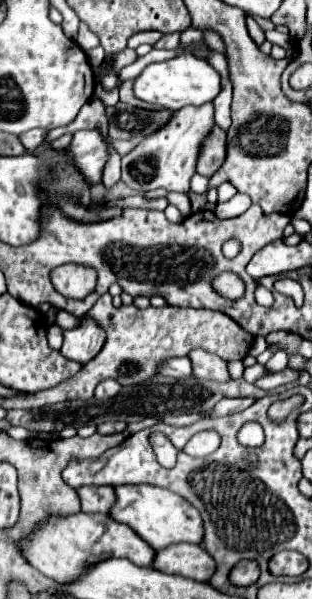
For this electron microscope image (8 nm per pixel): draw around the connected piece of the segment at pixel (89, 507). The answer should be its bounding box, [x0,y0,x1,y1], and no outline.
[77,487,115,513]

